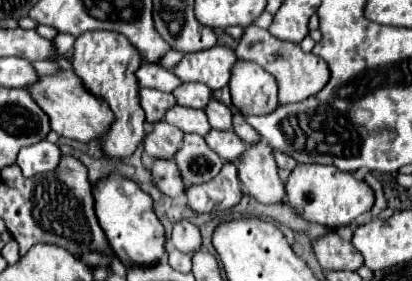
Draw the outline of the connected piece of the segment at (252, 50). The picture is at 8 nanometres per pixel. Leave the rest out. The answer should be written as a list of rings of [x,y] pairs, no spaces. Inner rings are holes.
[[[249,24],[235,48],[235,54],[239,60],[249,60],[257,62],[263,66],[269,74],[275,76],[279,84],[279,102],[289,104],[289,102],[301,102],[313,94],[317,94],[329,80],[329,68],[327,64],[317,58],[315,54],[307,54],[301,50],[299,44],[293,42],[283,42],[275,36],[269,34],[269,30],[263,30],[255,24]]]

